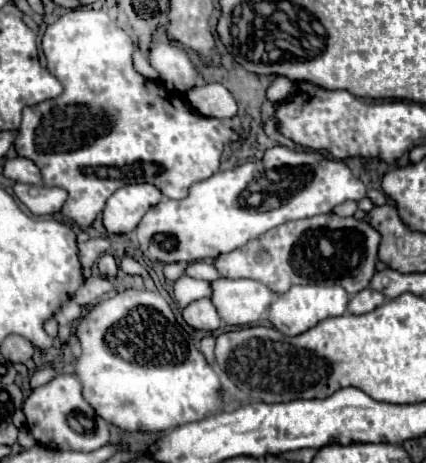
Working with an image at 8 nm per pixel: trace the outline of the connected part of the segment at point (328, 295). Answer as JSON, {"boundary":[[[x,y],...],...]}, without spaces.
{"boundary":[[[305,284],[305,286],[291,286],[285,294],[277,296],[269,306],[269,322],[273,328],[287,336],[299,336],[307,332],[309,328],[317,326],[321,320],[331,316],[341,316],[347,310],[349,294],[341,286],[317,286],[317,284]]]}

